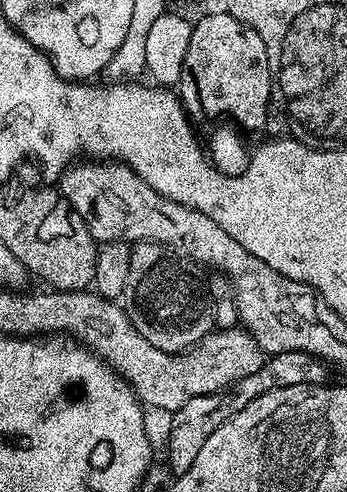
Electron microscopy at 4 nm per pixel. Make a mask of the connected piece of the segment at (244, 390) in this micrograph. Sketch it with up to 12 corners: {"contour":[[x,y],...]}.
{"contour":[[279,352],[220,394],[172,411],[169,469],[187,472],[207,436],[252,398],[320,386],[326,363]]}

